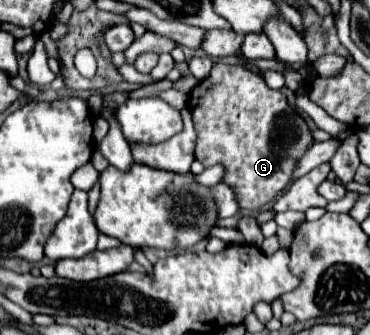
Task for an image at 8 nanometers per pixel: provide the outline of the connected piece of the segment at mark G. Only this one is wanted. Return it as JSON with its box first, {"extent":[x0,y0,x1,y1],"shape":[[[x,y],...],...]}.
{"extent":[189,63,315,213],"shape":[[[215,63],[211,75],[191,91],[189,109],[197,129],[195,157],[205,167],[211,167],[215,163],[225,165],[227,175],[223,181],[235,189],[239,205],[245,213],[257,213],[259,209],[271,205],[277,199],[277,195],[283,193],[283,189],[291,183],[299,159],[315,141],[307,121],[289,105],[287,97],[279,89],[269,89],[263,81],[263,75],[251,71],[243,63]]]}

